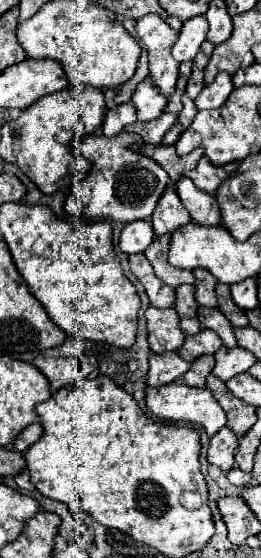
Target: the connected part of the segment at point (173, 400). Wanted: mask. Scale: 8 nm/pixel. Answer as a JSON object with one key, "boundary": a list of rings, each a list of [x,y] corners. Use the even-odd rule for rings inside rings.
{"boundary":[[[169,383],[163,387],[147,387],[145,389],[145,403],[147,403],[147,409],[161,419],[191,421],[191,423],[201,425],[209,437],[213,437],[227,423],[225,411],[215,401],[215,397],[211,395],[209,389],[195,389],[195,387],[189,387],[185,383]]]}

